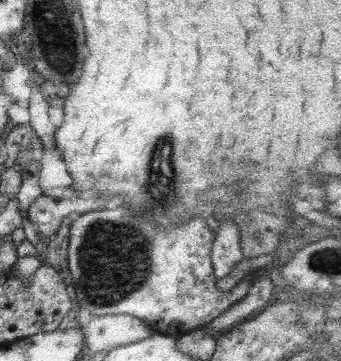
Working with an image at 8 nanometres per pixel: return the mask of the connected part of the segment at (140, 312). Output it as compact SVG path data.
M113 204L80 214L69 226L67 248L67 268L77 294L77 303L91 316L130 315L143 320L154 332L174 337L208 325L244 297L253 283L252 274L249 274L229 291L217 289L210 261L213 240L213 233L202 214L201 217L191 217L176 228L151 226L141 218L135 218L129 210L125 210L125 206Z

